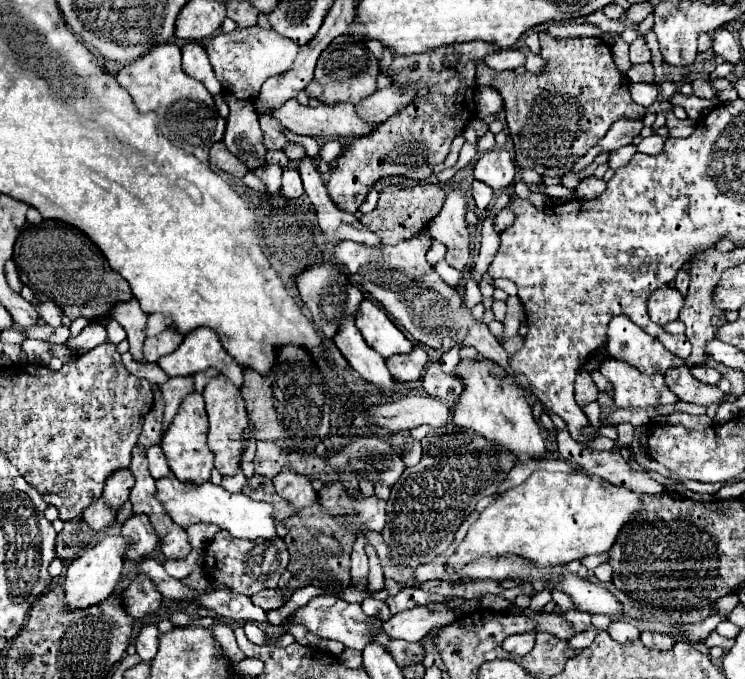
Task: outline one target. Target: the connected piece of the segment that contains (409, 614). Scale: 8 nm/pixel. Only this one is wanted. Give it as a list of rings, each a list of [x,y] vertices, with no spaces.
[[[418,606],[412,610],[404,610],[396,616],[392,616],[388,622],[384,622],[384,632],[390,638],[418,642],[430,630],[440,628],[440,626],[448,626],[454,620],[456,620],[456,612],[450,608],[434,612],[434,610],[428,610],[426,606]]]

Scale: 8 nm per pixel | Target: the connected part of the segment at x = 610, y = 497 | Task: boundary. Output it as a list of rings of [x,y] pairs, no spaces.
[[[536,470],[526,482],[520,486],[506,490],[500,494],[494,504],[490,504],[478,520],[470,526],[466,538],[456,546],[456,550],[448,556],[446,566],[452,570],[460,570],[472,560],[484,558],[500,558],[500,556],[520,556],[538,566],[556,566],[568,564],[572,560],[582,560],[588,554],[608,552],[620,532],[620,528],[628,522],[628,516],[634,516],[640,510],[638,494],[628,488],[620,488],[600,480],[598,476],[590,476],[584,472],[546,472]]]

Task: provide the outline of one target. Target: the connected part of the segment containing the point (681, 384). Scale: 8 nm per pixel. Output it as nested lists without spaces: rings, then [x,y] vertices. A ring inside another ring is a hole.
[[[680,366],[680,368],[668,370],[664,382],[682,402],[692,402],[692,404],[702,404],[702,406],[726,402],[726,394],[724,392],[720,392],[716,386],[708,386],[708,384],[698,382],[690,374],[688,366]]]

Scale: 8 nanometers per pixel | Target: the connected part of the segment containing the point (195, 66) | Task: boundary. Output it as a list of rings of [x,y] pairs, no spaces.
[[[188,42],[182,46],[182,68],[188,76],[200,80],[208,92],[212,96],[220,94],[222,88],[220,88],[220,82],[216,80],[210,64],[208,64],[208,56],[206,56],[206,50],[202,44],[196,44],[196,42]]]

